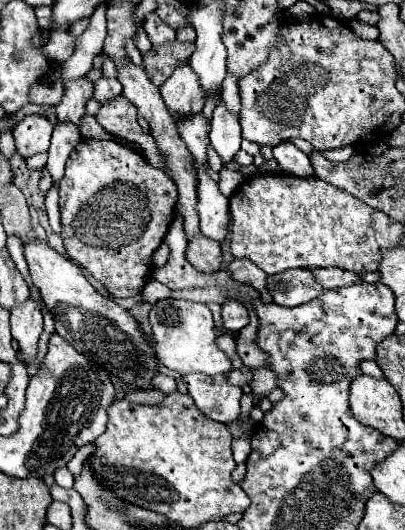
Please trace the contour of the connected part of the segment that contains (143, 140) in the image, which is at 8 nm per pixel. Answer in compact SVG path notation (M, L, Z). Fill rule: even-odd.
M116 97L110 99L102 105L102 109L96 115L96 121L112 135L128 139L132 143L138 143L146 155L146 161L154 165L156 169L162 169L168 173L166 167L166 157L160 153L156 139L152 137L150 131L144 131L138 121L136 121L136 107L126 101L126 97Z

